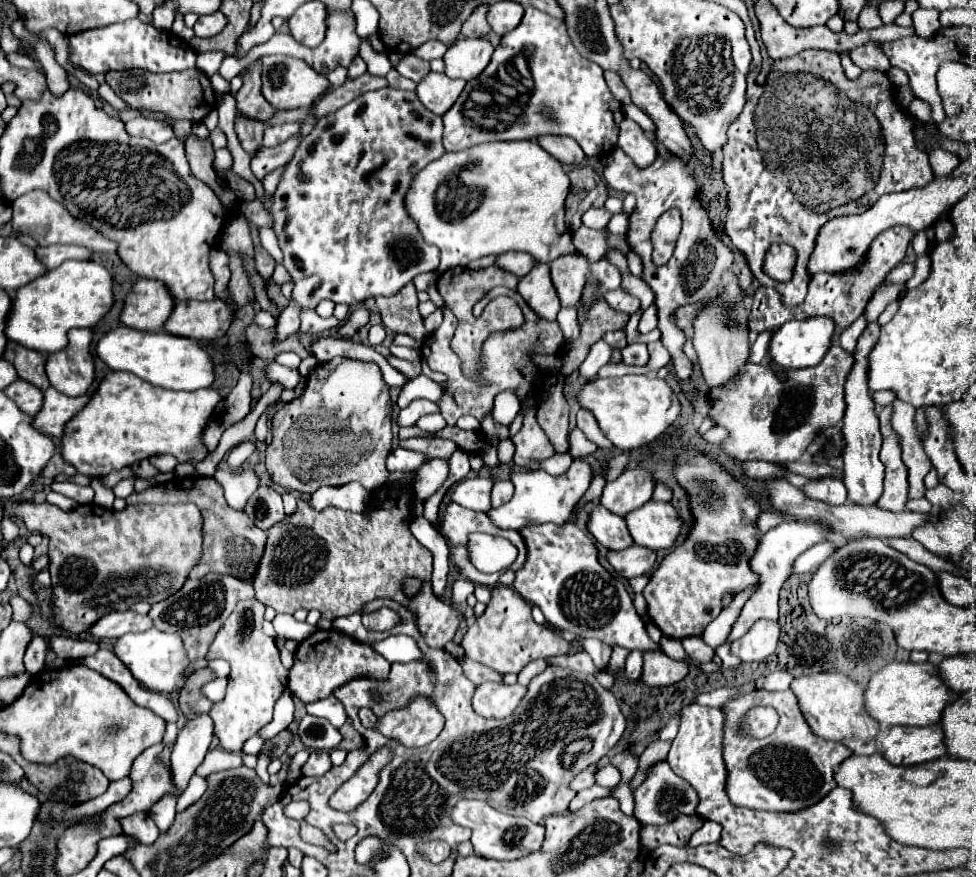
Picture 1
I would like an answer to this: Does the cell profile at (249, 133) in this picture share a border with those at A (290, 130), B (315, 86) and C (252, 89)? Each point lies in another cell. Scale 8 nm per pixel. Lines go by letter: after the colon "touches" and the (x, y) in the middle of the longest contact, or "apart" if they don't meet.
A: touches (263, 135)
B: apart
C: touches (252, 118)

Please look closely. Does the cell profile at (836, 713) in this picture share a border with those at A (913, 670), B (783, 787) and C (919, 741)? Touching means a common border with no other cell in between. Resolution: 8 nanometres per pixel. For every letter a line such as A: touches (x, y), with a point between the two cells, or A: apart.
A: touches (866, 710)
B: touches (810, 727)
C: touches (876, 742)

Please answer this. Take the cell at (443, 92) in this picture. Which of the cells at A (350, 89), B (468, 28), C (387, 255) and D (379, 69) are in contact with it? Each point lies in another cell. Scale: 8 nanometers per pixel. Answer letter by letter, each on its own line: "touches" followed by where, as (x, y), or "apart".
A: apart
B: apart
C: touches (425, 105)
D: apart

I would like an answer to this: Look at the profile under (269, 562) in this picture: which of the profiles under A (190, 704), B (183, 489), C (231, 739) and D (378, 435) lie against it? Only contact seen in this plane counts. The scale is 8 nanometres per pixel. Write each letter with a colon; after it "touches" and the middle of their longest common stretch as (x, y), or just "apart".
A: apart
B: touches (260, 556)
C: touches (260, 601)
D: touches (379, 484)

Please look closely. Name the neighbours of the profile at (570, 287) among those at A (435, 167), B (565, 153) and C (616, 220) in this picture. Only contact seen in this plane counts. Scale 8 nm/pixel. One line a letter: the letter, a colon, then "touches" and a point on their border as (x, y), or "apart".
A: touches (562, 255)
B: apart
C: apart

